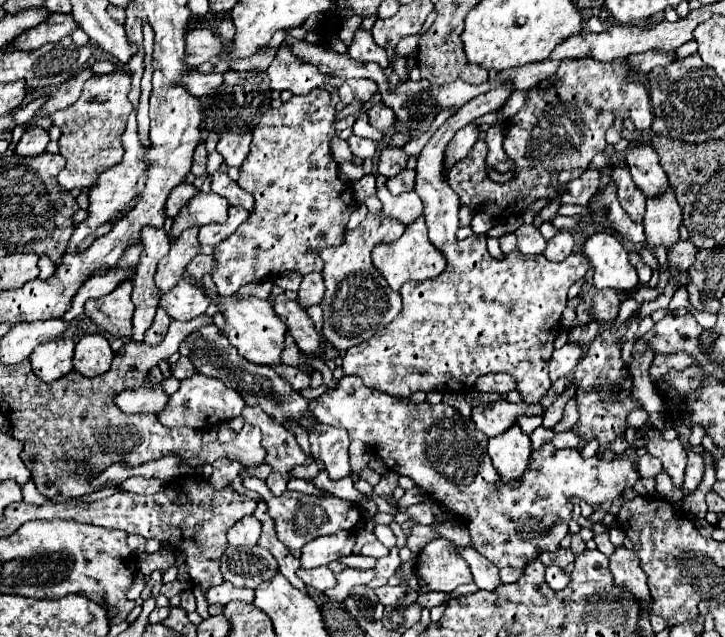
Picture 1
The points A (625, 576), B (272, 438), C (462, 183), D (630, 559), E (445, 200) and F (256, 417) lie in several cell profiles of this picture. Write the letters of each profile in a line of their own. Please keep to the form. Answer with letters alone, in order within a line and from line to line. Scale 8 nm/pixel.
A D
B F
C
E

